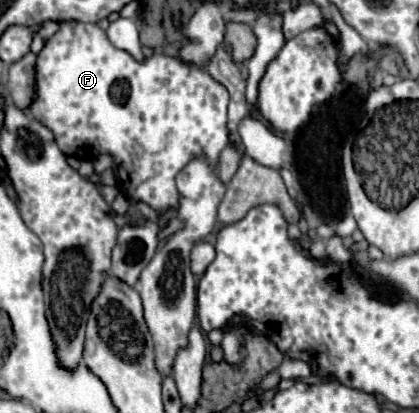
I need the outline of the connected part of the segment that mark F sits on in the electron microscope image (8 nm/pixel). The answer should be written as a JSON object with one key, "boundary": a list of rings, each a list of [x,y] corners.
{"boundary":[[[67,20],[59,24],[59,30],[45,42],[37,56],[37,98],[29,106],[29,114],[43,122],[55,132],[55,140],[63,154],[75,156],[79,160],[95,160],[99,154],[117,156],[121,166],[121,156],[145,156],[143,164],[153,164],[155,170],[133,174],[125,170],[119,174],[119,190],[129,200],[147,202],[155,210],[175,208],[179,194],[175,188],[177,172],[193,158],[205,156],[217,162],[219,152],[227,146],[227,102],[229,94],[225,86],[215,82],[205,70],[189,66],[177,58],[165,54],[155,54],[145,62],[135,62],[125,50],[115,48],[107,34],[97,24],[85,24],[77,20]]]}

